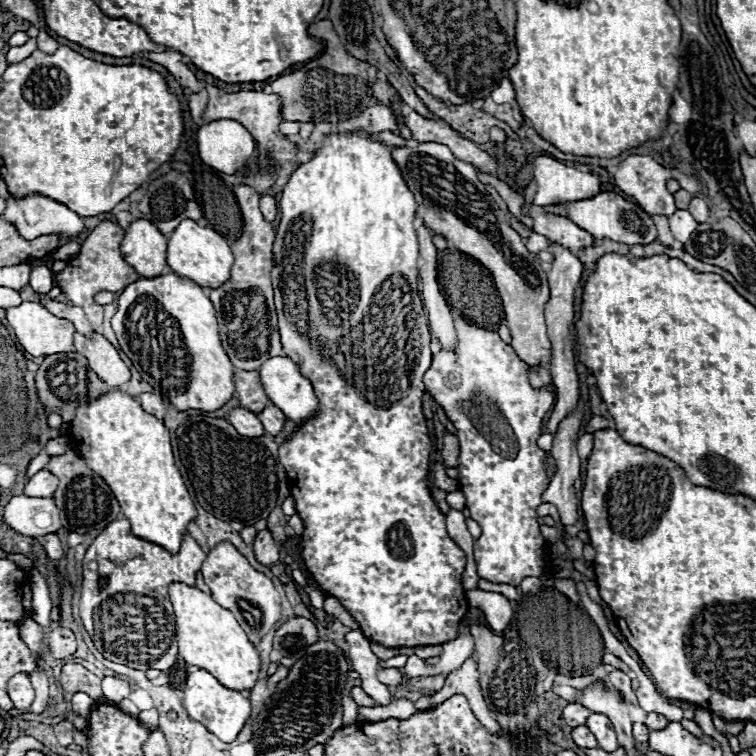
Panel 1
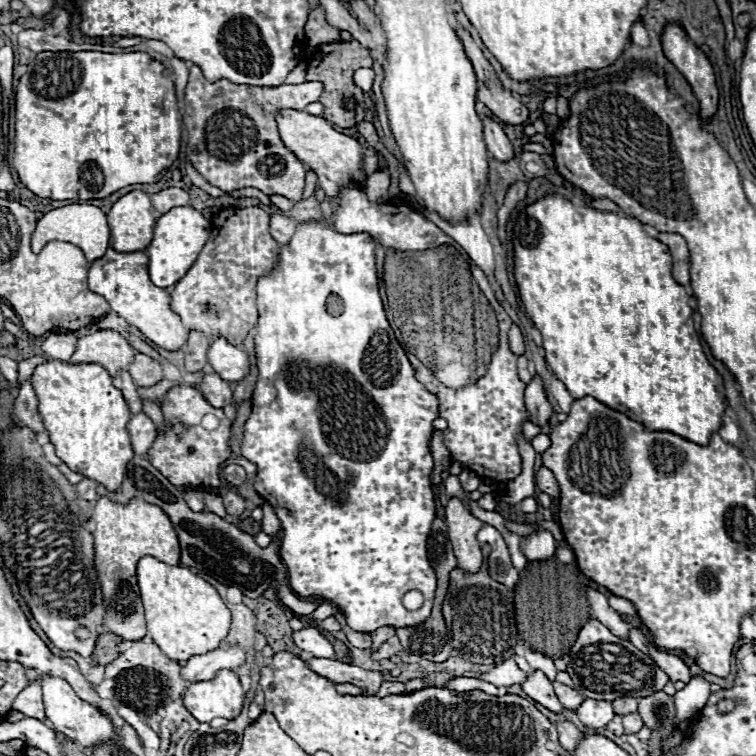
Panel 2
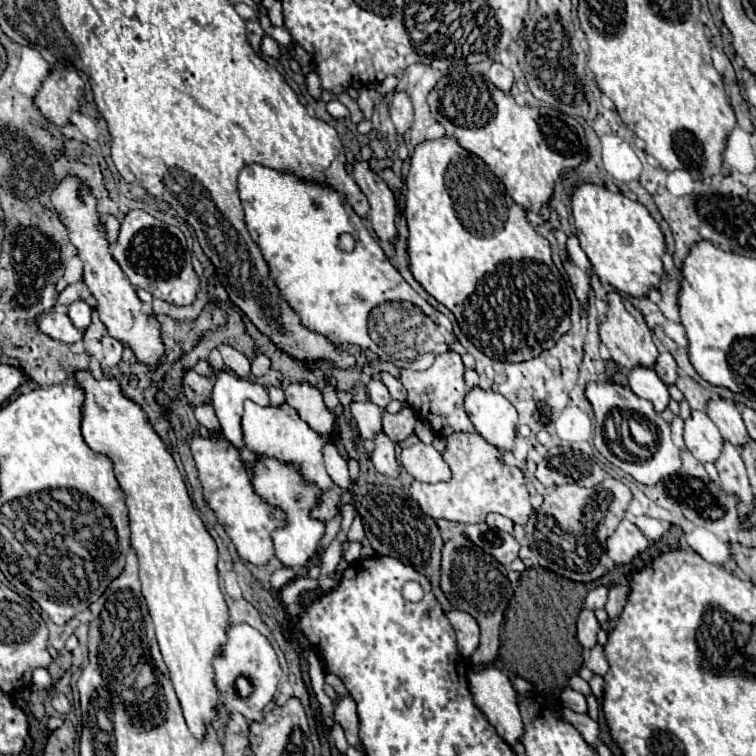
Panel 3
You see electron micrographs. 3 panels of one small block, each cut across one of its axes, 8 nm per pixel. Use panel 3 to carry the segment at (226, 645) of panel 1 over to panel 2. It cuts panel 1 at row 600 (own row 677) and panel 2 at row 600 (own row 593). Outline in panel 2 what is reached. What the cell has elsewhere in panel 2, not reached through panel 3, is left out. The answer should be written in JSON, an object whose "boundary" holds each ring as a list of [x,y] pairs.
{"boundary":[[[152,556],[138,562],[138,586],[146,608],[146,622],[152,640],[170,660],[188,660],[190,656],[216,650],[230,630],[230,610],[216,588],[184,566],[170,566]]]}

